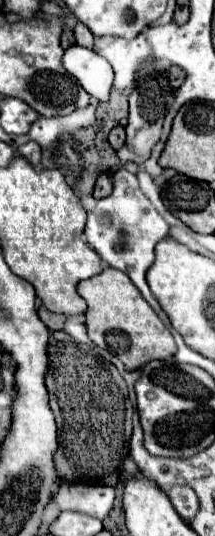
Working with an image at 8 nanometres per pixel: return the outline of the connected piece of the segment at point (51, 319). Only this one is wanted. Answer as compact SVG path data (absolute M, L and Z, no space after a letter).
M39 307L39 319L49 327L49 331L59 331L65 325L65 317L47 311L45 307Z

